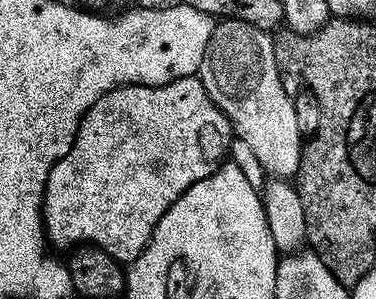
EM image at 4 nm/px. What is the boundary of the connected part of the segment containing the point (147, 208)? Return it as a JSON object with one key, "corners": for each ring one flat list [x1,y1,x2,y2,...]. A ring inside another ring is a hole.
{"corners":[[201,77,176,80,167,86,122,86,104,95,100,101,86,113,86,119,80,124,80,132,76,136,76,144,64,160,60,160,52,168,52,176,48,180,46,189,46,205,44,207,44,221,46,224,46,236,51,247,59,246,65,252,73,251,84,245,98,247,99,250,108,252,116,261,129,264,141,258,143,252,150,246,154,235,154,229,160,224,160,220,174,207,176,200,180,200,200,180,208,180,227,161,230,154,230,145,235,145,236,135,234,127,223,116,218,105,210,99,204,88]]}

